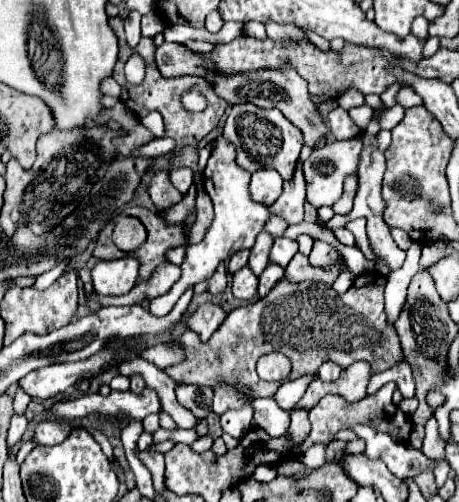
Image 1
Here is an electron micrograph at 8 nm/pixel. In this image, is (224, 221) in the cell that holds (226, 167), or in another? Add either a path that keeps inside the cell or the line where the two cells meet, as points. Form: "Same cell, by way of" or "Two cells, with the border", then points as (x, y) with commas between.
Same cell, by way of (230, 194)

